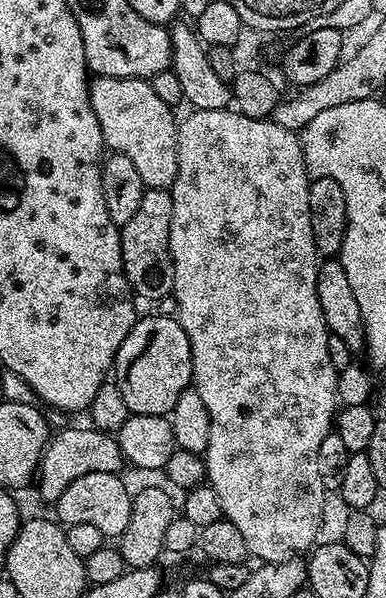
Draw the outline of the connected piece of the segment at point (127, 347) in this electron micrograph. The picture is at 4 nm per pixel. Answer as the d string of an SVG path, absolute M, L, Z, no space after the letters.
M173 315L135 319L128 338L120 342L112 369L113 383L120 386L120 394L124 394L130 413L169 417L180 394L191 387L193 378L188 334L184 334L184 326L180 326L178 319Z

